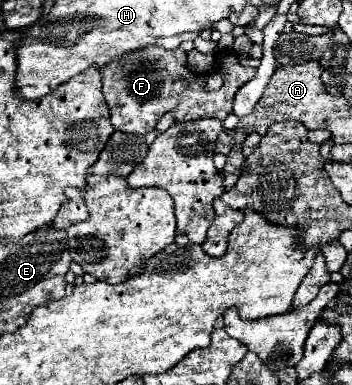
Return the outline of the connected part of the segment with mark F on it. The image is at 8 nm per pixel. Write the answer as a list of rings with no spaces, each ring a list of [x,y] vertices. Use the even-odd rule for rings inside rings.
[[[146,47],[142,51],[134,51],[126,61],[110,63],[102,69],[102,93],[110,105],[110,121],[116,131],[146,135],[152,131],[166,111],[174,111],[178,115],[176,121],[196,121],[204,117],[214,117],[224,121],[232,113],[232,101],[236,91],[248,83],[256,75],[256,67],[240,65],[240,57],[236,51],[222,51],[214,57],[212,67],[206,73],[194,73],[188,69],[186,53],[182,49],[162,49],[162,47]],[[214,71],[224,71],[224,83],[218,91],[208,91],[206,81]]]

